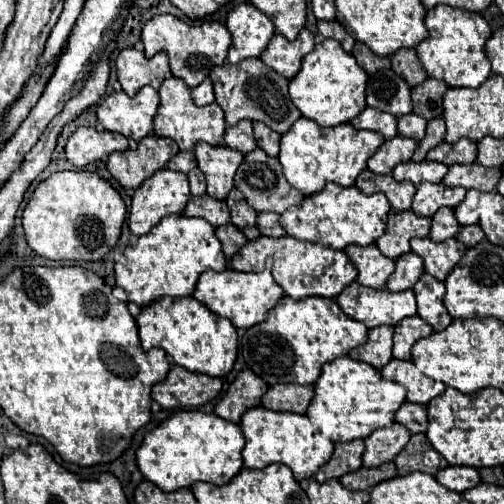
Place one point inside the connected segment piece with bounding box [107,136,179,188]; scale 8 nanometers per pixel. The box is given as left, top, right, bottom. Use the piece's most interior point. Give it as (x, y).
(131, 168)

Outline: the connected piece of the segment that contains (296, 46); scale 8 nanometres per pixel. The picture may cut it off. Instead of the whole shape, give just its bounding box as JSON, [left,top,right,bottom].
[261,28,315,80]

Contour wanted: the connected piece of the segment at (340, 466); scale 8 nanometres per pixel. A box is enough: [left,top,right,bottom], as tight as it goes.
[313,440,365,482]

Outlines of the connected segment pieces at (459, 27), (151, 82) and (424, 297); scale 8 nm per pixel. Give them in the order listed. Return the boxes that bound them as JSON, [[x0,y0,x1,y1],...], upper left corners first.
[[417,6,491,88],[115,48,169,96],[413,274,453,330]]

